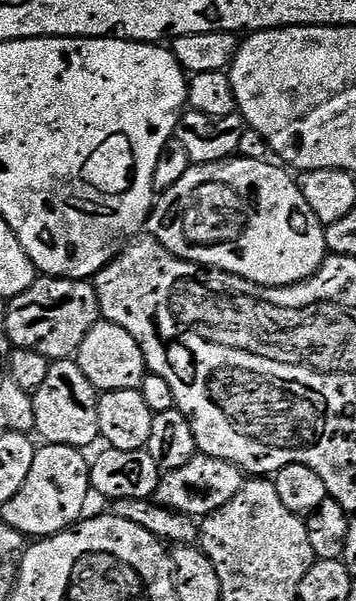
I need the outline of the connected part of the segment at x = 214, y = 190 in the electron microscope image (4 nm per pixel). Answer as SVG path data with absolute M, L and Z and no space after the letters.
M232 158L222 160L220 164L196 164L188 169L164 196L162 193L156 199L147 218L146 231L161 242L161 246L177 253L182 260L205 268L219 268L267 288L301 284L318 272L329 255L325 226L317 214L309 210L309 202L305 202L305 194L301 194L296 177L286 167L275 162Z

